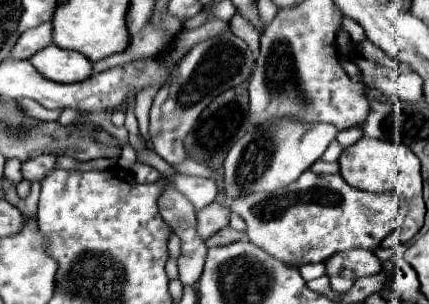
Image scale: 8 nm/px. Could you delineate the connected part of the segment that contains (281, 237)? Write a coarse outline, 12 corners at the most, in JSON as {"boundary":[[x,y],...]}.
{"boundary":[[305,171],[235,199],[247,237],[295,267],[377,249],[407,205]]}

